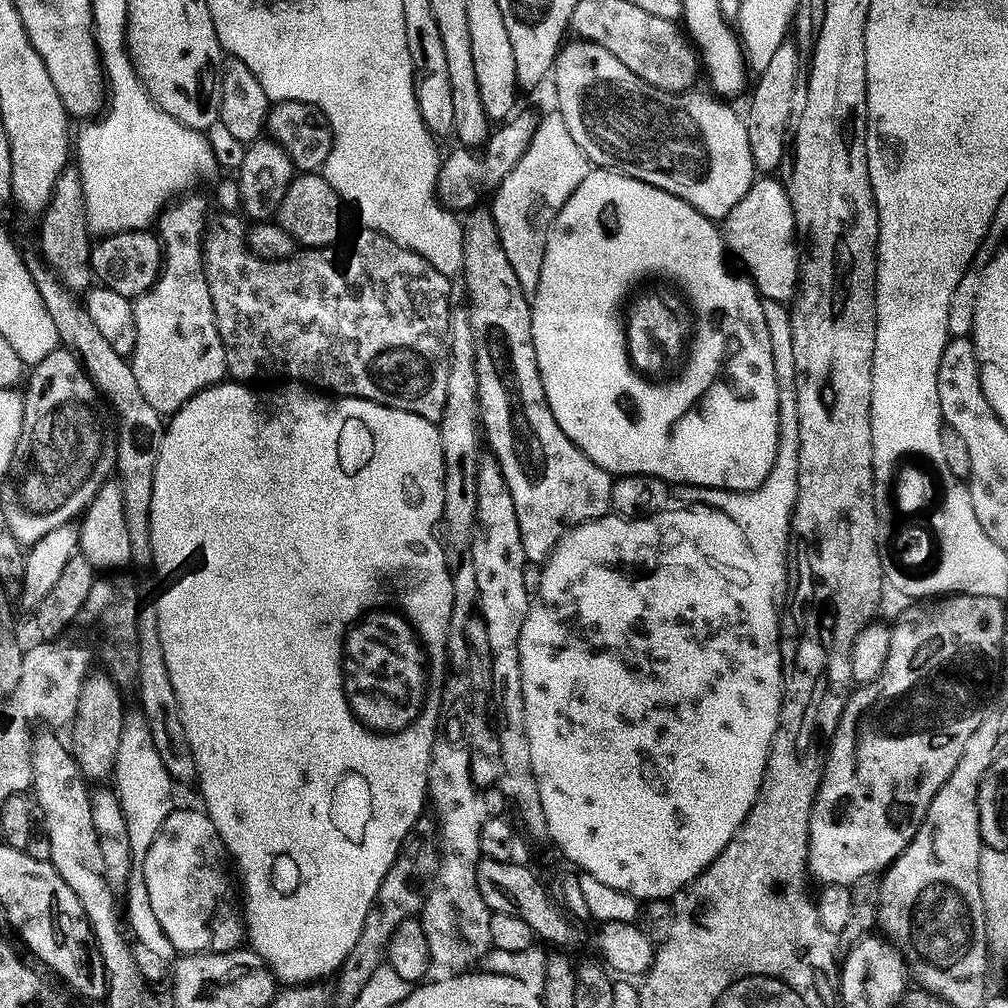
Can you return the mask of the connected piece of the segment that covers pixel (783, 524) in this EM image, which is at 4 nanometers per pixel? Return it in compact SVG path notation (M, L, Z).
M764 300L766 326L770 329L770 346L774 346L774 374L778 378L778 394L780 395L780 441L778 442L778 458L774 462L774 470L770 470L770 478L758 486L753 492L731 492L717 488L690 488L680 486L675 489L675 503L680 506L699 506L710 508L713 512L726 514L746 534L746 542L750 542L750 550L754 550L754 558L758 567L764 572L769 582L787 581L788 550L792 543L792 516L796 512L798 502L798 478L800 477L800 427L798 426L798 390L796 389L796 367L794 366L794 330L792 329L792 313L787 307L773 300Z

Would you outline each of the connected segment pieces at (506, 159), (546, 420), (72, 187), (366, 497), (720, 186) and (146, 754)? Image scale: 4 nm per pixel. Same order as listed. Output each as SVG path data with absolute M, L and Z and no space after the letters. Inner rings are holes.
M521 111L514 119L505 123L501 127L504 129L501 132L499 129L491 137L486 148L488 157L485 160L480 157L480 154L463 146L457 147L457 152L452 153L449 157L447 155L443 159L436 194L445 208L450 208L457 214L471 213L483 201L480 199L488 191L489 195L493 190L499 188L501 182L512 173L514 166L518 166L518 162L522 162L526 150L530 150L530 142L534 142L534 134L541 122L539 115L535 116L532 112L523 112Z
M480 206L467 217L464 230L464 270L462 280L468 283L468 296L472 299L470 315L472 317L472 329L476 335L476 369L478 370L478 390L480 391L480 418L482 432L486 437L486 444L490 447L491 455L495 456L500 464L502 474L506 474L506 486L510 486L510 495L514 498L514 506L518 509L518 527L522 530L522 546L526 550L526 558L529 564L545 565L552 556L552 552L560 544L560 539L568 532L572 532L578 526L600 520L603 516L612 512L612 485L614 478L602 466L598 466L590 458L586 458L584 451L558 426L558 418L554 418L554 410L550 410L550 402L546 398L546 390L542 386L542 374L538 370L538 354L534 350L534 326L532 325L532 305L530 298L522 290L522 282L518 280L518 274L514 272L514 266L510 264L510 258L506 256L506 250L502 244L502 238L498 234L498 226L491 211L487 207Z
M70 166L62 174L56 187L52 204L42 218L44 230L40 234L40 248L43 259L56 272L56 277L75 294L84 294L93 287L92 249L94 233L88 227L88 202L84 197L84 183L80 169Z
M225 382L225 383L223 383L223 384L218 384L218 385L216 385L216 387L215 387L215 388L208 388L208 389L207 389L207 390L205 390L205 392L199 392L199 393L198 393L198 394L197 394L197 395L196 395L196 397L195 397L195 398L193 398L193 399L192 399L192 400L191 400L191 401L190 401L190 402L186 402L186 403L185 403L185 404L184 404L184 408L183 408L183 409L182 409L182 411L181 411L181 412L177 412L177 413L176 413L176 415L175 415L175 416L173 416L173 417L171 417L171 420L170 420L170 423L169 423L169 424L172 424L172 425L170 425L170 426L169 426L169 428L168 428L168 425L167 425L167 428L166 428L166 431L165 431L165 432L164 432L164 433L163 433L163 436L162 436L162 439L161 439L161 442L160 442L160 453L159 453L159 454L158 454L158 466L157 466L157 467L156 467L156 469L155 469L155 470L154 470L154 498L153 498L153 499L152 499L152 501L151 501L151 502L150 502L150 538L151 538L151 539L152 539L152 563L153 563L153 565L154 565L154 568L155 568L155 571L157 571L157 570L158 570L158 571L160 571L160 576L161 576L161 578L162 578L162 579L164 579L164 580L168 580L168 585L166 585L166 586L165 586L165 588L164 588L164 589L162 589L162 590L161 590L161 592L160 592L160 597L158 597L158 598L157 598L157 600L156 600L156 601L154 601L154 607L155 607L155 609L156 609L156 617L157 617L157 618L158 618L158 634L159 634L159 635L160 635L160 637L161 637L161 638L162 638L162 654L166 654L166 670L170 670L170 682L174 682L174 694L178 694L178 706L179 706L179 707L180 707L180 709L181 709L181 710L182 710L182 726L186 726L186 738L187 738L187 739L188 739L188 741L189 741L189 742L190 742L190 746L191 746L191 747L192 747L192 749L193 749L193 750L194 750L194 758L195 758L195 759L196 759L196 774L197 774L197 777L198 777L198 789L199 789L199 788L200 788L200 792L201 792L201 794L202 794L202 795L204 795L204 804L205 804L205 805L204 805L204 804L203 804L203 807L204 807L204 808L205 808L205 809L206 809L206 811L207 811L207 814L208 814L208 817L209 817L209 818L210 818L210 819L211 819L211 820L212 820L212 821L213 821L213 822L214 822L214 826L215 826L215 827L216 827L216 829L217 829L217 830L218 830L218 834L219 834L219 835L220 835L220 837L221 837L221 838L222 838L222 842L223 842L223 843L224 843L224 844L225 844L225 846L227 846L227 847L228 847L228 854L229 854L229 857L231 857L231 859L232 859L232 860L233 860L233 861L234 861L234 864L235 864L235 867L236 867L236 868L237 868L237 869L238 869L238 876L239 876L239 879L240 879L240 880L241 880L241 881L242 881L242 900L243 900L243 903L244 903L244 904L245 904L245 905L246 905L246 936L247 936L247 939L248 939L248 940L249 940L249 941L250 941L250 948L251 948L251 951L254 951L254 952L257 952L257 953L258 953L258 955L260 955L260 957L261 957L261 958L262 958L262 959L264 959L264 963L265 963L265 964L267 964L267 965L268 965L268 968L269 968L269 970L270 970L270 971L271 971L271 972L272 972L272 974L273 974L273 976L275 976L275 977L276 977L276 979L277 979L277 981L279 981L279 983L280 983L280 984L281 984L281 985L284 985L284 986L307 986L307 985L310 985L310 984L315 984L315 983L317 983L317 982L320 982L320 981L323 981L323 979L322 979L322 978L323 978L323 976L332 976L332 977L335 977L335 976L336 976L336 975L337 975L337 973L339 973L339 971L340 971L340 967L342 967L342 966L343 966L343 965L344 965L344 963L345 963L345 962L346 962L346 958L350 958L350 950L354 950L354 946L358 946L358 938L362 938L362 930L363 930L363 929L364 929L364 927L365 927L365 926L366 926L366 918L367 918L367 917L368 917L368 915L369 915L369 914L370 914L370 910L371 910L371 909L372 909L372 903L373 903L373 902L374 902L374 901L375 901L375 900L376 900L376 899L377 899L377 898L378 898L378 890L379 890L379 889L380 889L380 887L381 887L381 886L382 886L382 882L383 882L383 881L384 881L384 879L385 879L385 878L386 878L386 874L390 874L390 870L391 870L391 869L392 869L392 867L393 867L393 866L394 866L394 862L395 862L395 861L396 861L396 860L397 860L397 859L398 859L398 858L399 858L399 857L400 857L400 849L401 849L401 847L402 847L402 845L403 845L403 842L404 842L404 840L405 840L405 838L406 838L406 837L408 837L408 836L409 836L409 835L410 835L410 833L411 833L411 832L412 832L412 831L413 831L413 830L414 830L414 826L415 826L415 825L416 825L416 823L417 823L417 822L418 822L418 821L420 821L420 819L422 819L422 817L423 817L423 816L424 816L424 815L425 815L425 812L424 812L424 804L425 804L425 808L426 808L426 805L427 805L427 804L428 804L428 803L429 803L429 800L430 800L430 797L429 797L429 795L428 795L428 772L429 772L429 770L430 770L430 769L432 769L432 749L433 749L433 748L435 748L435 747L436 747L436 745L437 745L437 743L438 743L438 735L437 735L437 736L436 736L436 731L438 731L438 730L439 730L439 728L440 728L440 707L442 707L442 706L443 706L443 704L444 704L444 679L446 679L446 678L447 678L447 676L448 676L448 663L450 663L450 657L449 657L449 655L448 655L448 627L449 627L449 626L450 626L450 618L451 618L451 617L452 617L452 611L453 611L453 610L454 610L454 586L453 586L453 585L452 585L452 569L451 569L451 568L449 568L449 566L448 566L448 557L447 557L447 555L446 555L446 548L445 548L445 545L444 545L444 544L443 544L443 543L442 543L442 540L441 540L441 537L440 537L440 540L439 540L439 538L438 538L438 537L436 537L436 528L437 528L437 532L438 532L438 529L439 529L439 528L440 528L440 527L441 527L441 524L442 524L442 521L443 521L443 519L444 519L444 455L443 455L443 454L442 454L442 438L441 438L441 437L440 437L440 429L439 429L439 427L437 427L437 425L435 425L435 424L431 424L431 423L430 423L430 421L428 421L428 420L427 420L427 419L426 419L426 418L418 418L418 414L410 414L410 413L409 413L409 412L403 412L403 411L402 411L402 410L394 410L394 409L393 409L393 408L387 408L387 407L386 407L386 406L382 406L382 405L381 405L381 404L375 404L375 403L374 403L374 402L373 402L373 401L372 401L372 400L354 400L354 399L351 399L351 398L329 398L329 397L328 397L328 396L327 396L327 395L324 395L324 394L316 394L316 397L312 397L312 396L308 396L308 392L309 392L309 389L308 389L308 388L307 388L307 387L305 387L305 385L303 385L303 384L297 384L297 383L295 383L295 382L288 382L288 383L285 383L285 384L284 384L284 385L283 385L283 386L272 386L272 387L269 387L269 388L272 388L272 389L270 389L270 390L269 390L269 392L255 392L255 391L256 391L256 390L257 390L257 389L256 389L256 388L255 388L255 387L252 387L252 386L249 386L249 385L246 385L246 384L242 384L242 383L239 383L239 382Z
M572 42L567 43L561 51L560 57L556 59L556 67L554 69L556 100L560 103L558 115L566 122L566 130L570 134L570 138L574 138L574 142L586 154L589 165L595 166L600 170L620 172L622 175L634 178L638 182L646 182L658 190L666 190L666 194L674 194L674 198L682 198L682 202L694 206L694 210L701 212L706 219L713 222L724 221L730 214L730 210L734 210L734 206L738 206L738 202L742 202L742 198L746 198L746 194L750 194L753 184L755 184L758 179L754 156L750 150L750 139L747 133L745 117L741 114L739 116L739 114L728 105L731 103L721 102L712 94L703 96L700 90L690 92L663 92L662 90L658 90L654 86L642 82L642 78L638 78L638 74L630 74L630 70L626 70L626 66L622 66L622 62L618 62L618 58L614 58L614 54L610 54L610 50L587 42L575 43L576 44L572 44Z
M129 715L122 730L121 745L114 773L114 791L125 812L126 825L130 834L130 845L137 865L143 866L150 854L150 846L154 846L154 838L162 830L166 818L174 810L172 804L172 775L162 766L162 758L158 755L158 746L154 746L150 726L143 715Z

